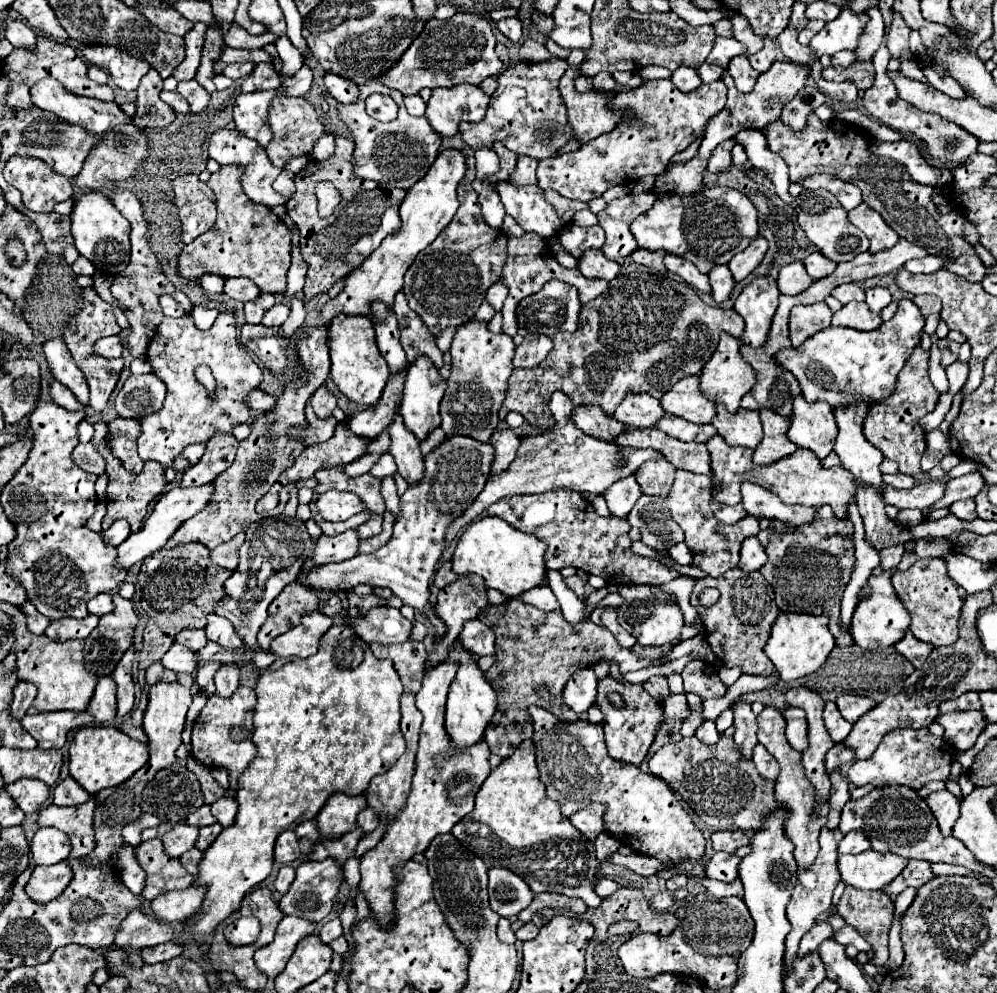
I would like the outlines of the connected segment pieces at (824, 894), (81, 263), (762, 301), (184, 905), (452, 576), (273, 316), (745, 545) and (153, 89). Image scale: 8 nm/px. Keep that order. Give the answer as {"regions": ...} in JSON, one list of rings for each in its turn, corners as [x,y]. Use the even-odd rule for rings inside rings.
{"regions":[[[[822,829],[820,831],[820,851],[818,851],[818,857],[816,861],[812,863],[812,867],[808,869],[800,869],[800,875],[798,875],[798,885],[792,893],[792,899],[786,907],[786,917],[792,925],[792,931],[788,933],[786,937],[786,955],[784,955],[784,971],[786,973],[792,973],[792,961],[796,959],[796,953],[798,953],[798,945],[800,945],[800,939],[812,929],[812,925],[818,921],[818,917],[828,911],[830,903],[832,903],[832,891],[836,887],[836,883],[840,881],[840,873],[836,869],[836,859],[838,859],[838,841],[842,839],[844,835],[838,831],[838,829]]],[[[80,257],[74,265],[72,265],[72,269],[74,269],[74,273],[76,275],[88,275],[88,277],[92,277],[94,275],[94,265],[88,261],[88,259],[84,259],[84,257]]],[[[770,275],[756,277],[748,283],[734,301],[734,311],[746,321],[746,329],[740,337],[750,347],[760,347],[766,341],[770,321],[778,307],[776,279]]],[[[190,885],[184,891],[168,891],[164,895],[158,895],[150,903],[150,913],[156,921],[178,925],[192,913],[196,913],[202,899],[204,899],[204,887]]],[[[444,563],[438,571],[436,571],[436,577],[434,577],[434,585],[438,587],[438,589],[442,589],[442,587],[446,587],[448,583],[452,583],[452,581],[456,581],[458,577],[456,577],[456,573],[452,573],[452,565],[450,563]]],[[[274,305],[266,315],[264,315],[264,321],[262,325],[268,325],[268,327],[280,327],[290,315],[290,307],[288,305]]],[[[746,537],[742,541],[738,567],[744,569],[746,573],[750,573],[750,571],[760,569],[764,563],[766,563],[766,553],[764,553],[764,547],[760,545],[760,541],[756,537]]],[[[150,69],[138,87],[138,99],[136,99],[136,109],[138,113],[132,117],[132,123],[138,125],[140,129],[146,127],[164,127],[174,119],[172,109],[160,101],[160,91],[162,91],[162,77],[156,73],[156,69]]]]}

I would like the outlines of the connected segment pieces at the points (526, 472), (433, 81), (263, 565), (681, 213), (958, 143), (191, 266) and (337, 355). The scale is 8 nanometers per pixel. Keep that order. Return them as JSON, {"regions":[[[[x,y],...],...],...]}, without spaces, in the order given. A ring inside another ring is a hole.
{"regions":[[[[562,391],[552,393],[550,411],[552,411],[552,417],[556,421],[554,427],[548,433],[540,433],[536,437],[528,437],[522,441],[512,465],[504,473],[490,477],[488,485],[484,487],[484,491],[476,499],[476,505],[472,505],[472,509],[468,509],[468,513],[464,513],[464,517],[460,517],[460,521],[456,521],[456,525],[452,525],[452,529],[448,529],[448,541],[452,541],[454,535],[464,525],[468,525],[474,517],[478,517],[482,511],[486,511],[488,505],[492,505],[494,501],[498,501],[506,495],[544,493],[544,491],[554,489],[554,487],[602,495],[618,479],[634,475],[646,461],[664,459],[664,455],[658,453],[656,449],[618,447],[614,443],[598,441],[598,439],[592,439],[592,437],[580,433],[580,429],[576,429],[576,425],[572,425],[572,421],[568,421],[570,411],[572,411],[572,399],[568,395],[564,395]]],[[[458,11],[454,17],[440,21],[440,19],[432,19],[424,25],[422,33],[416,37],[416,41],[408,47],[408,51],[404,53],[404,57],[400,57],[400,61],[384,75],[384,85],[398,89],[402,95],[414,95],[420,93],[420,89],[430,87],[454,87],[460,83],[472,83],[472,85],[480,85],[486,77],[496,75],[502,69],[502,61],[496,57],[494,53],[494,45],[496,45],[496,37],[492,35],[490,23],[486,21],[484,15],[480,13],[464,13]]],[[[266,517],[252,523],[246,531],[246,541],[240,547],[240,563],[230,579],[224,583],[226,597],[216,605],[216,613],[230,619],[236,633],[244,641],[244,657],[252,659],[258,647],[258,631],[266,621],[266,609],[274,597],[296,579],[302,569],[302,563],[312,555],[314,541],[310,539],[304,521],[296,517]]],[[[730,187],[704,189],[686,199],[658,199],[650,211],[632,221],[630,229],[636,235],[638,247],[650,251],[664,249],[672,255],[680,255],[692,261],[702,273],[708,273],[714,265],[728,263],[758,235],[756,207],[746,195]]],[[[884,45],[876,51],[876,57],[872,59],[872,65],[876,69],[876,79],[874,85],[864,91],[862,95],[862,105],[866,107],[866,113],[870,117],[874,117],[878,123],[898,131],[904,137],[920,137],[920,141],[926,145],[926,151],[930,153],[930,159],[934,165],[942,165],[948,169],[956,169],[960,165],[964,165],[974,153],[978,153],[978,145],[980,141],[976,141],[976,137],[972,133],[968,133],[966,129],[962,129],[960,125],[940,117],[938,113],[924,113],[918,107],[910,105],[908,101],[898,97],[896,85],[892,85],[892,79],[886,73],[888,67],[888,49],[884,49]]],[[[224,165],[210,175],[208,187],[216,195],[218,219],[212,231],[188,243],[178,257],[178,273],[188,281],[200,281],[202,275],[212,273],[220,277],[248,277],[262,293],[286,291],[286,271],[290,267],[292,233],[286,223],[270,211],[270,207],[254,203],[242,189],[242,175],[246,167]]],[[[364,315],[334,317],[328,327],[328,347],[330,347],[330,359],[332,359],[330,377],[336,383],[336,387],[356,403],[374,405],[380,399],[390,373],[384,357],[380,357],[380,351],[376,347],[372,321],[368,321],[368,317]]]]}

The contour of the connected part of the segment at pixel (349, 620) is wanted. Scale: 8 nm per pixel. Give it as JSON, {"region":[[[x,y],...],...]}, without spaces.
{"region":[[[374,607],[370,609],[364,617],[352,617],[344,615],[344,623],[354,629],[354,633],[370,643],[380,643],[380,645],[392,645],[392,643],[404,643],[410,637],[412,623],[402,617],[398,609],[392,607]]]}

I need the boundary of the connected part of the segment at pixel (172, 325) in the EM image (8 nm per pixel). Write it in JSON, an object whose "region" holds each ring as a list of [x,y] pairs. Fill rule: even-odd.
{"region":[[[220,313],[208,331],[194,327],[192,317],[164,317],[156,329],[154,339],[146,351],[146,359],[152,365],[152,373],[166,385],[164,407],[144,419],[140,419],[142,435],[138,437],[138,455],[144,461],[158,461],[164,469],[172,467],[172,461],[186,445],[206,445],[214,433],[232,433],[236,425],[250,419],[248,393],[262,383],[262,369],[240,345],[234,317]],[[208,365],[216,379],[216,401],[210,403],[208,391],[196,379],[196,367]]]}

